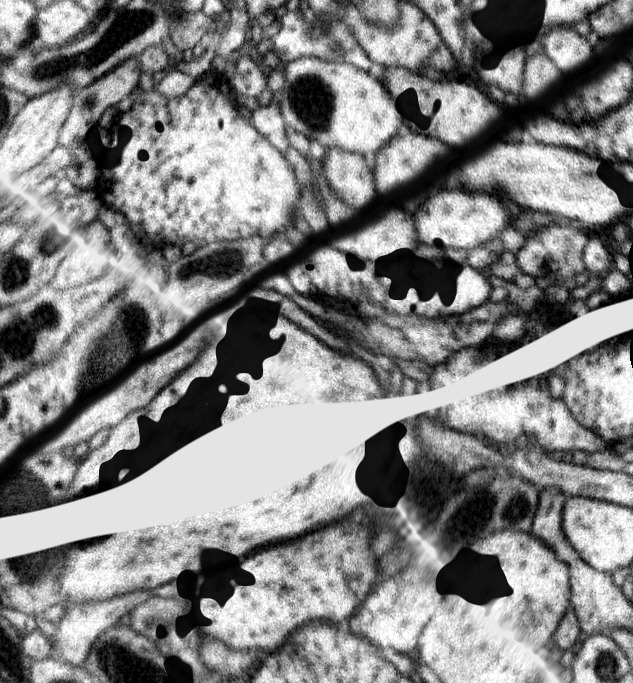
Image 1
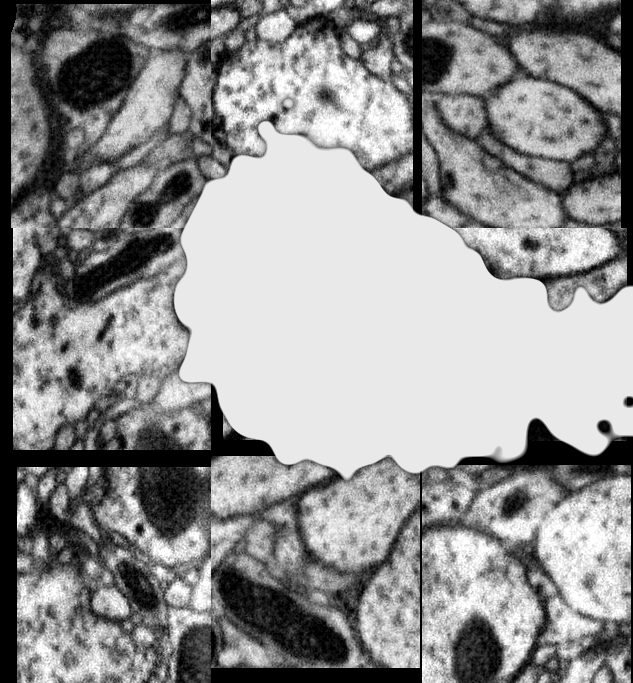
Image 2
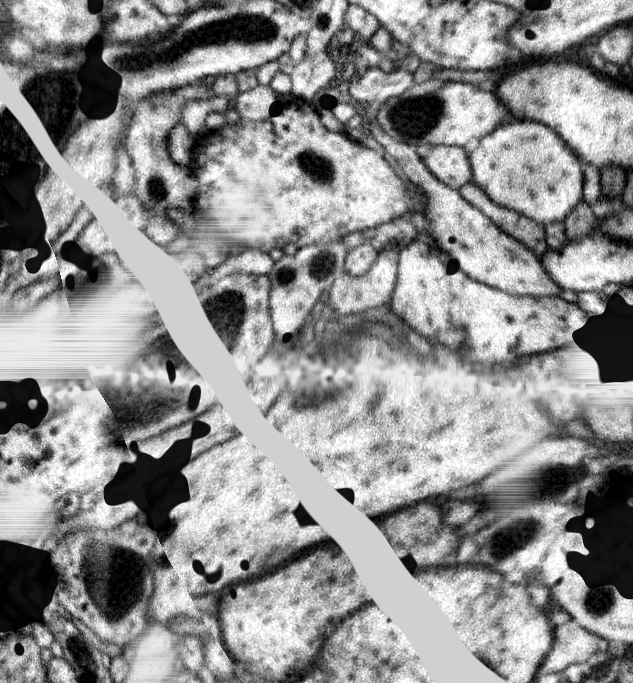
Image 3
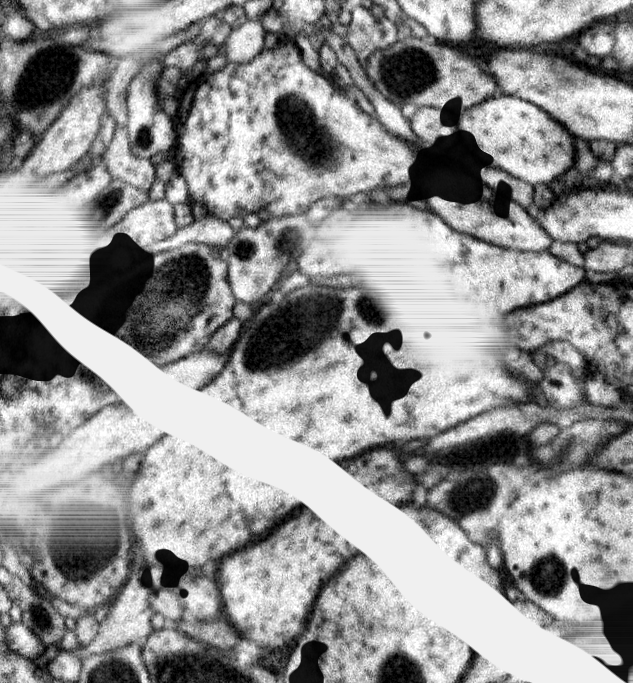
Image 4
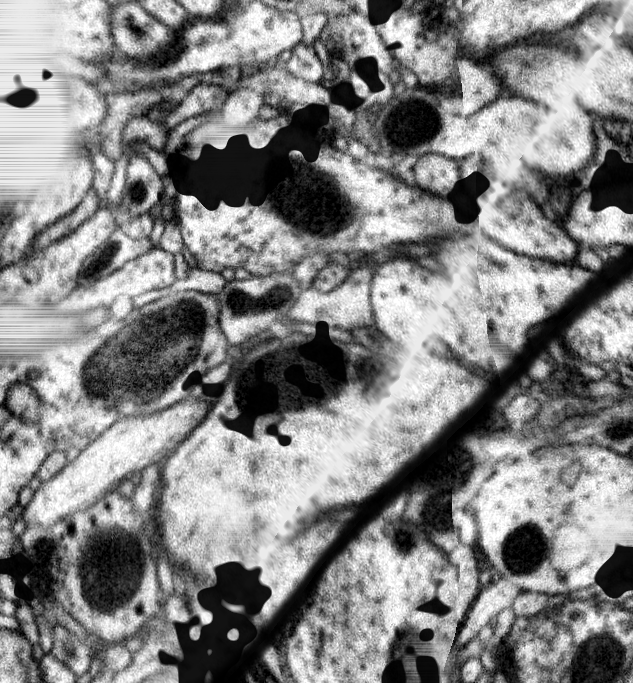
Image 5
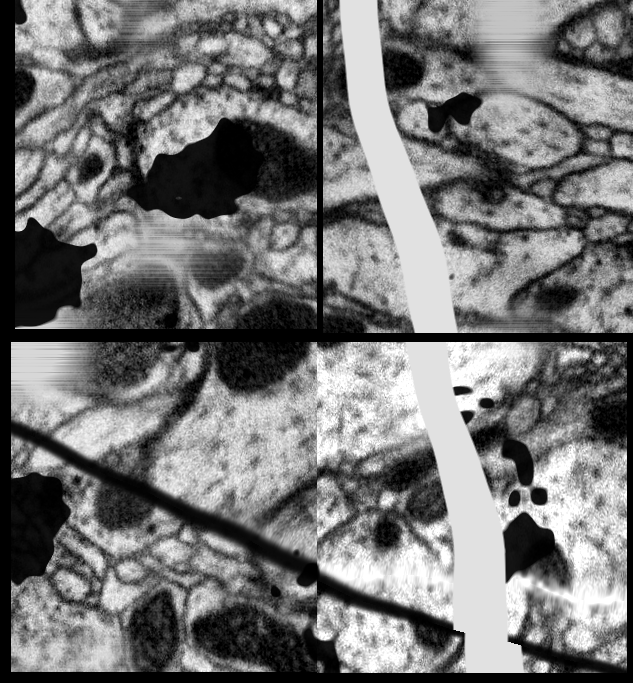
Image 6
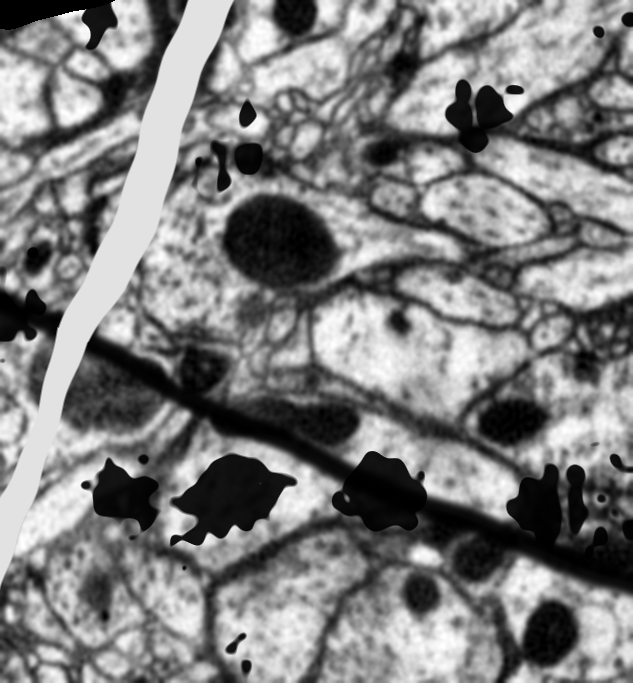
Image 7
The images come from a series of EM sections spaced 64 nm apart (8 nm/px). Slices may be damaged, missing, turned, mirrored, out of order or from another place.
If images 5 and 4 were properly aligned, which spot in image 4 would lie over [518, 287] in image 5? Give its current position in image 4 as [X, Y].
[499, 277]

